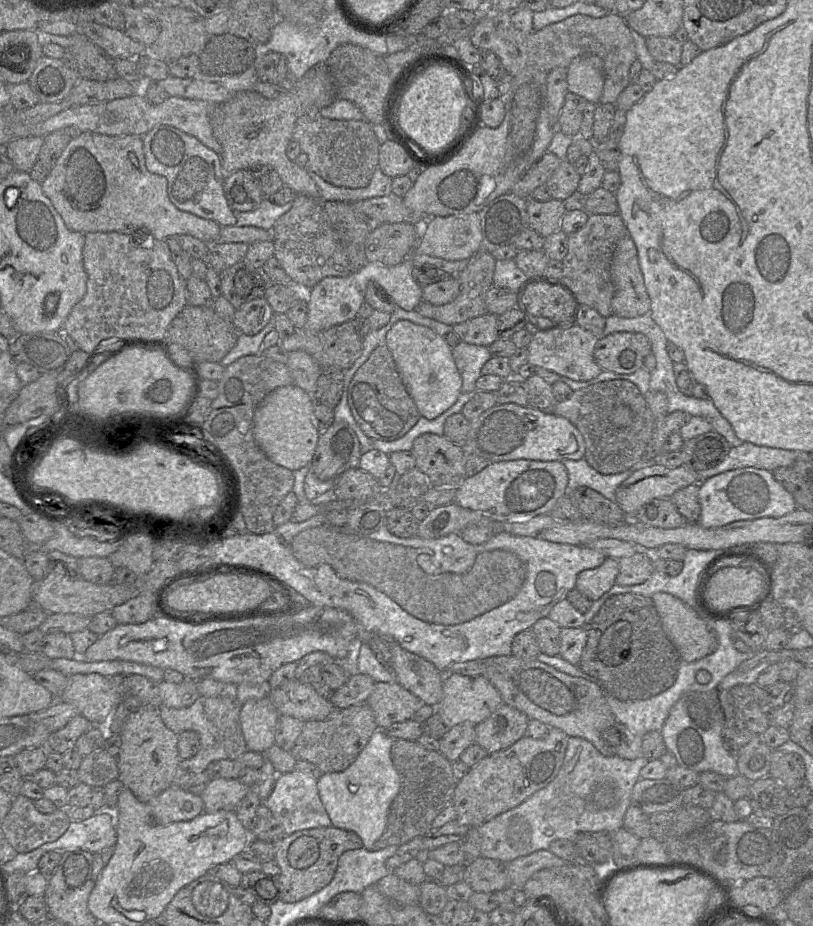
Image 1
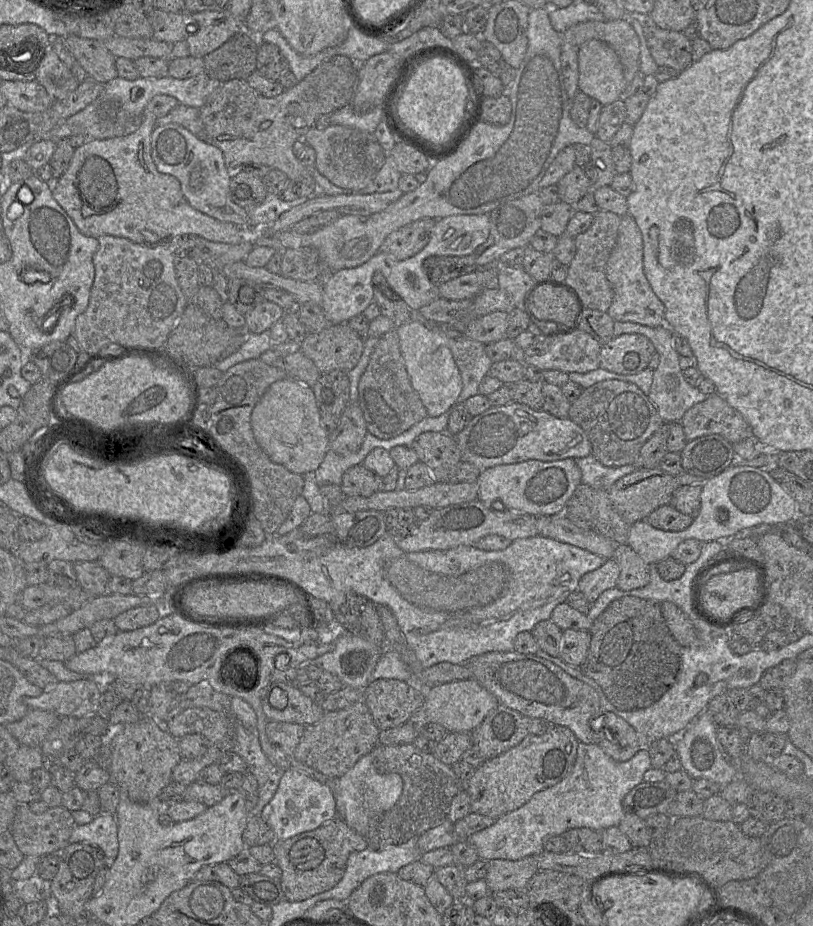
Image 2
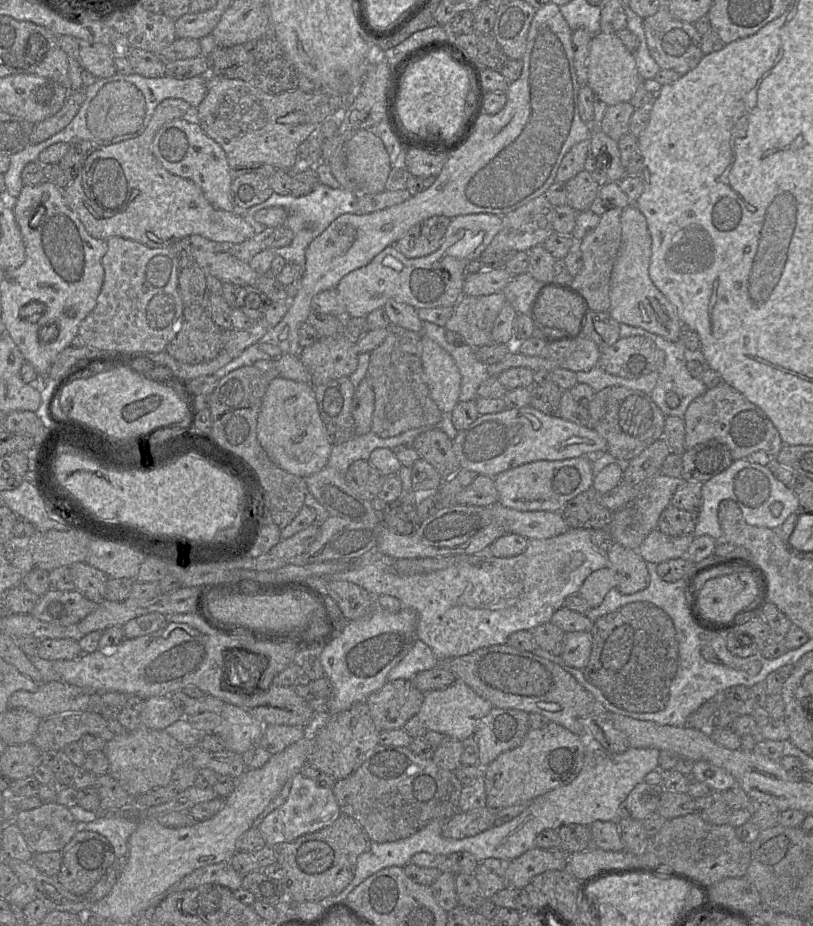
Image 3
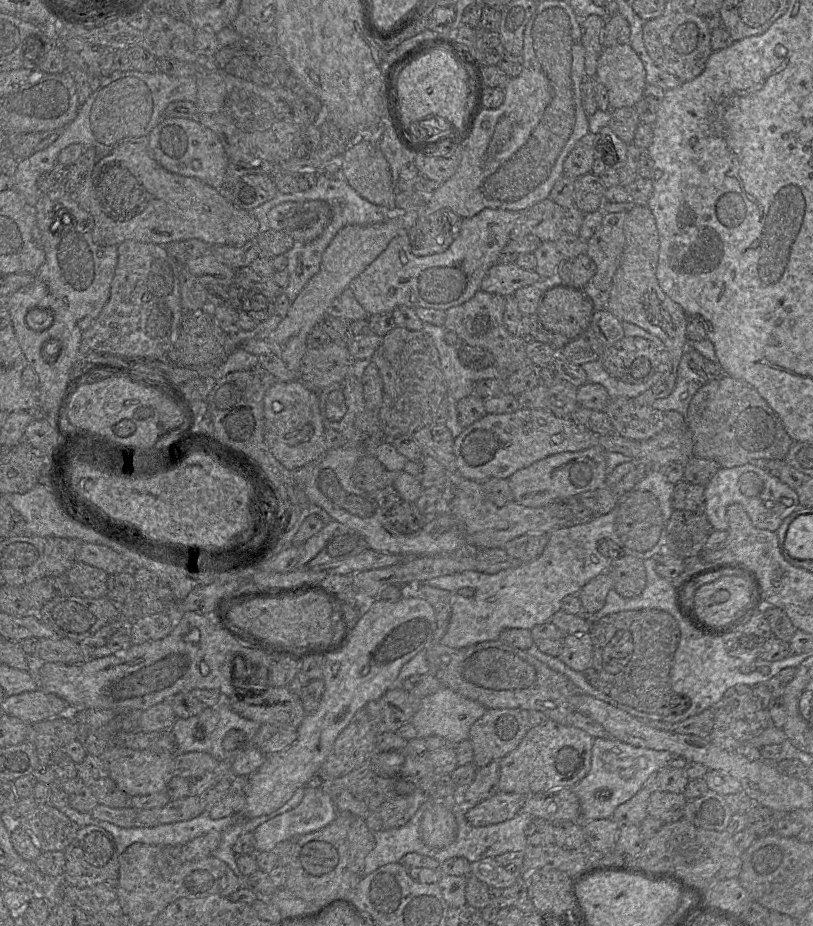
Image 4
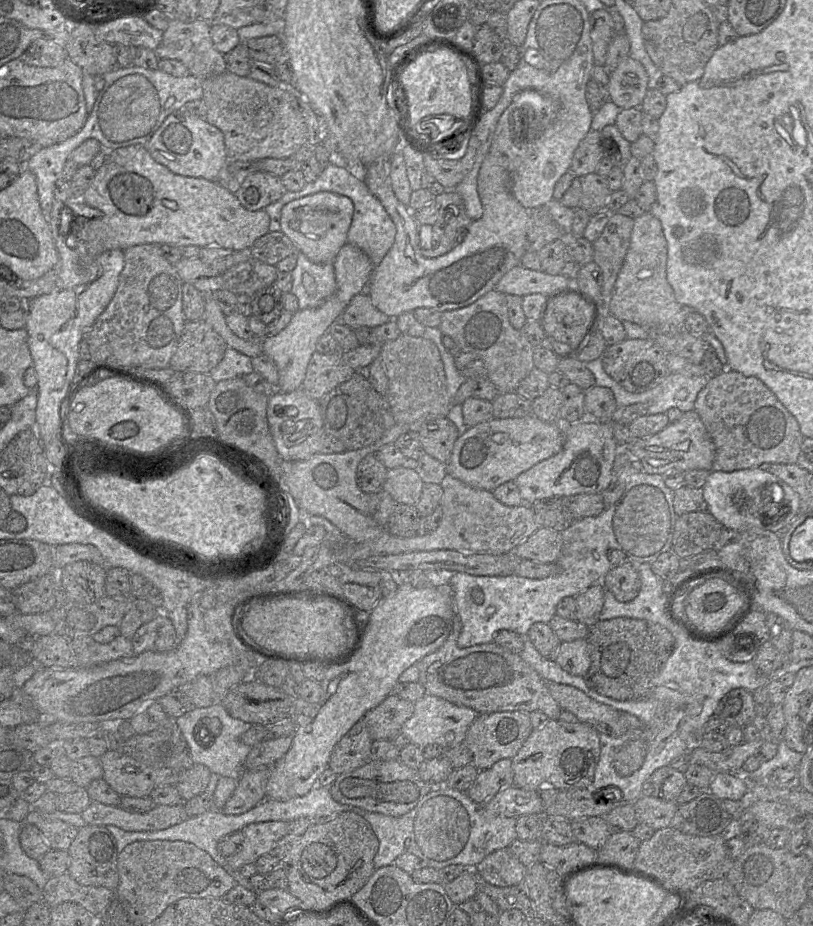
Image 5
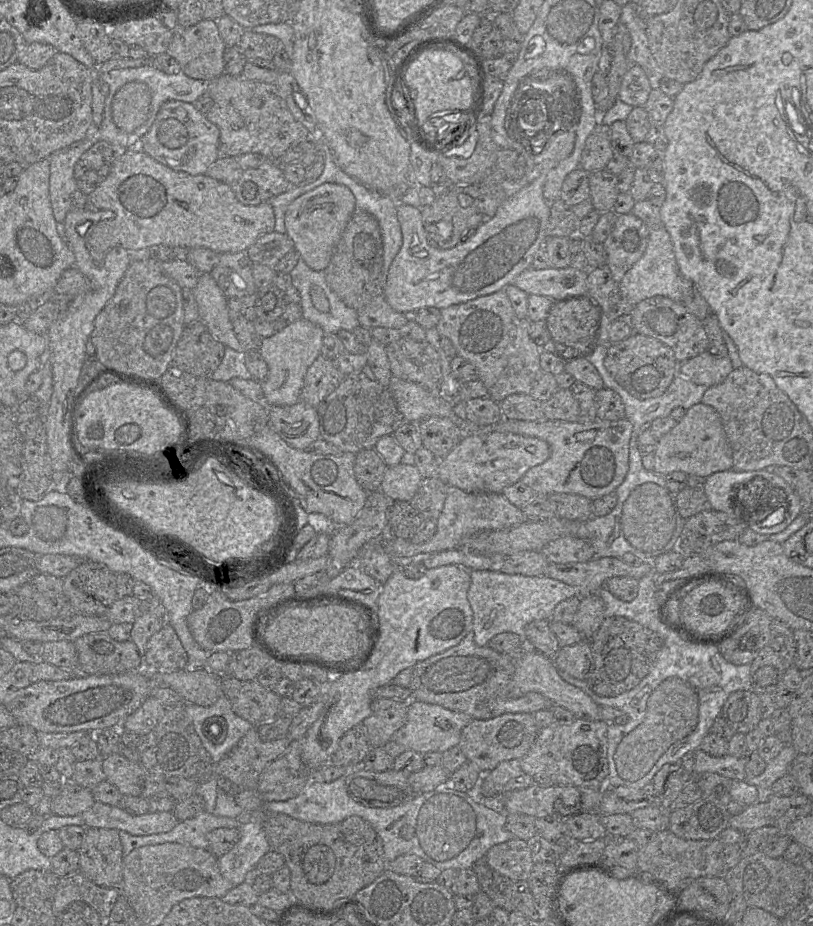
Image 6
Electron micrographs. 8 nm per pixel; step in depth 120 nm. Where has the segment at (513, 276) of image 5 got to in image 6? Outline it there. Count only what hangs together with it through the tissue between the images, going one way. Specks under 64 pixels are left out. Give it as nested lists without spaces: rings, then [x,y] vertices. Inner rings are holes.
[[[571,266],[559,269],[529,267],[522,271],[512,284],[529,295],[546,296],[554,301],[560,298],[588,295],[586,279],[587,270],[579,270]]]

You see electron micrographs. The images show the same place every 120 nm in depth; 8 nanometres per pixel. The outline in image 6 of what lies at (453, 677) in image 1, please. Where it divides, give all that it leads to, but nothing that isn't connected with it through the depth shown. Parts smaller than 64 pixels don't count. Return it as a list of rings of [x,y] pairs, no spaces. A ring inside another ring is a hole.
[[[410,700],[407,704],[406,722],[393,734],[391,740],[404,746],[407,750],[416,751],[420,754],[443,753],[458,746],[462,729],[472,720],[472,717],[465,713],[452,711],[436,704],[418,700]]]

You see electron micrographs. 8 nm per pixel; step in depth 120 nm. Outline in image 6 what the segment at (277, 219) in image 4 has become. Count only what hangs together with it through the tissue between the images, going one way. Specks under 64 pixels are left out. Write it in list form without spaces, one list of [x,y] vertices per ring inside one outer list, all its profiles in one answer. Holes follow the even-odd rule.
[[[325,183],[295,199],[285,215],[286,234],[305,263],[314,271],[324,271],[350,218],[356,210],[356,198],[345,185]]]

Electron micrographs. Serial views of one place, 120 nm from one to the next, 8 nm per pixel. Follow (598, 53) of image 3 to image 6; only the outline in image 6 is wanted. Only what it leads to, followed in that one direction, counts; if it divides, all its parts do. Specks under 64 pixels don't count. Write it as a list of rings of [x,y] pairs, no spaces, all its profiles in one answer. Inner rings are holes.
[[[631,65],[623,77],[618,99],[633,107],[644,107],[652,90],[644,70]]]

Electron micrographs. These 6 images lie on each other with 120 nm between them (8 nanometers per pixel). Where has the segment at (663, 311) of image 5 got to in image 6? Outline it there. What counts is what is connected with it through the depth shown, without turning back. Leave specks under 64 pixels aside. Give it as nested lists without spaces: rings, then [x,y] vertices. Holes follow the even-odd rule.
[[[665,227],[649,229],[648,242],[642,257],[625,273],[619,283],[621,296],[631,305],[653,296],[665,296],[681,302],[681,275],[675,259],[671,237]]]

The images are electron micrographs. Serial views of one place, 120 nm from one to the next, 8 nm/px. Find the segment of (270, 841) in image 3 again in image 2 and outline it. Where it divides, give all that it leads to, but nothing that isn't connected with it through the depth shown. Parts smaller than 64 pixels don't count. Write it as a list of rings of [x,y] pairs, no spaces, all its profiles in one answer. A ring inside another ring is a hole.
[[[294,767],[281,771],[278,788],[261,812],[261,818],[273,830],[276,840],[285,840],[309,832],[337,817],[331,785],[325,785]]]

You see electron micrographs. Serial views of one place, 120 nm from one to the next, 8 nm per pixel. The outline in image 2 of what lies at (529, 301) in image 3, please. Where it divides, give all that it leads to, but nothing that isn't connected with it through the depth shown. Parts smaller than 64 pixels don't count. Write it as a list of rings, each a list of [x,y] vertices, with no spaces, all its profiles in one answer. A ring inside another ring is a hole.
[[[496,263],[497,285],[512,300],[512,307],[522,307],[528,293],[537,283],[522,267],[509,267]]]

